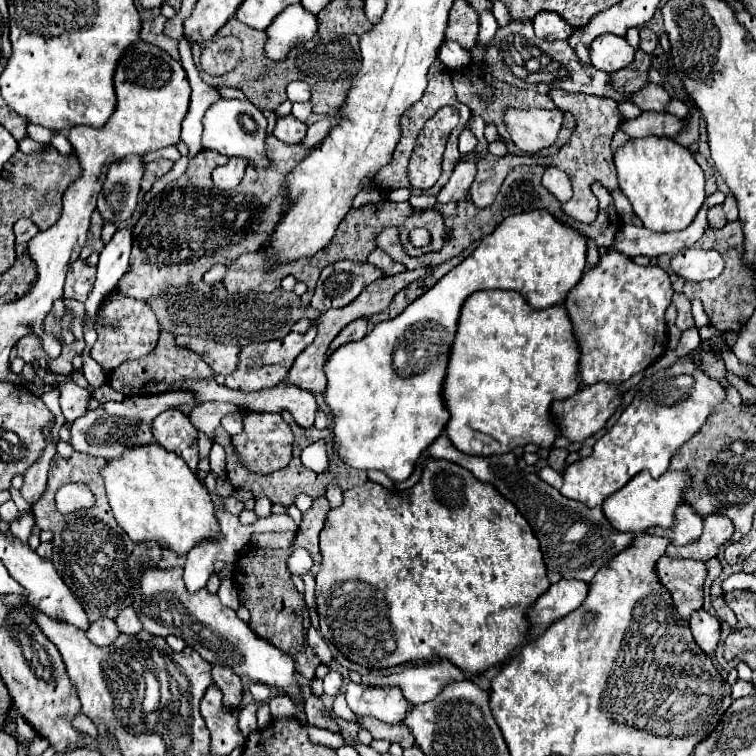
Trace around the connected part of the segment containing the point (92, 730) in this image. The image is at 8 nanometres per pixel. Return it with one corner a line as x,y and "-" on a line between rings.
78,712
75,716
73,726
82,734
87,734
93,739
96,739
98,736
98,730
95,724
82,712

